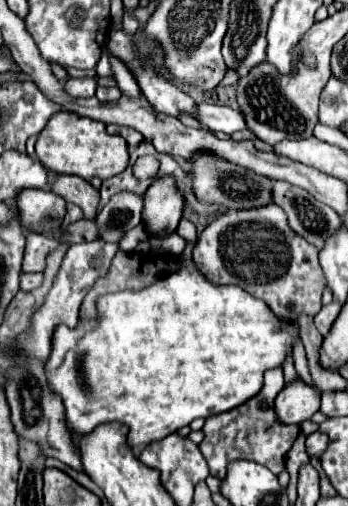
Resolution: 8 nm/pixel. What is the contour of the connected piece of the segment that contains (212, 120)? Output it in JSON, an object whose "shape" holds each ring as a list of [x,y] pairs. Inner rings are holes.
{"shape":[[[197,104],[199,110],[199,122],[203,126],[207,126],[213,132],[223,132],[227,136],[231,136],[233,132],[245,130],[245,118],[239,110],[231,110],[229,106],[217,106],[217,104]]]}

